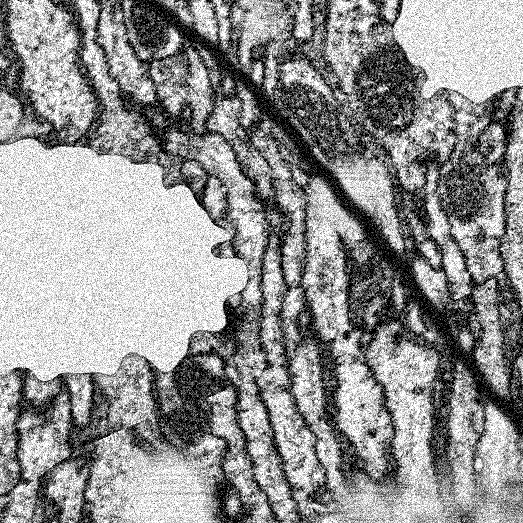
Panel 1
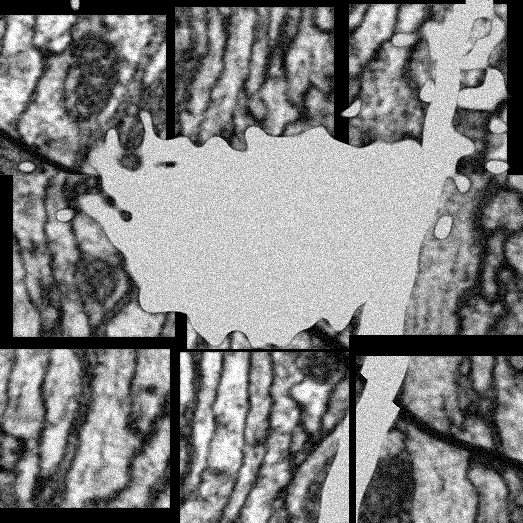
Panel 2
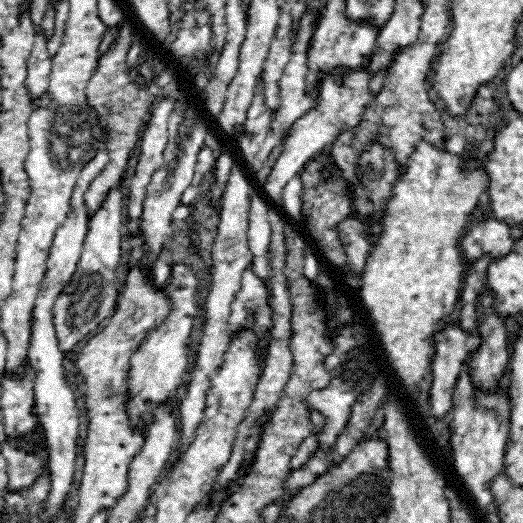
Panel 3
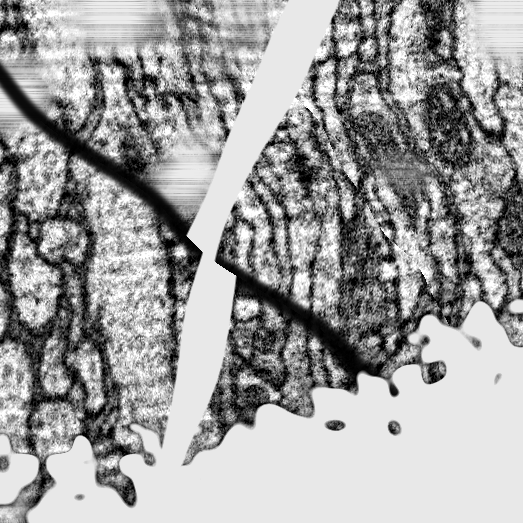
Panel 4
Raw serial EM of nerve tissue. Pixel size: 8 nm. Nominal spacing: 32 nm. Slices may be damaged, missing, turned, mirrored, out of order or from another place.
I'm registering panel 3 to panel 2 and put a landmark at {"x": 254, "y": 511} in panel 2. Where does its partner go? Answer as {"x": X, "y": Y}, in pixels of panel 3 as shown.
{"x": 238, "y": 513}

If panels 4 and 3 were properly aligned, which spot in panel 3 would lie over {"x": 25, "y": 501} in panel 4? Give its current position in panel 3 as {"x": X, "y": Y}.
{"x": 509, "y": 511}

